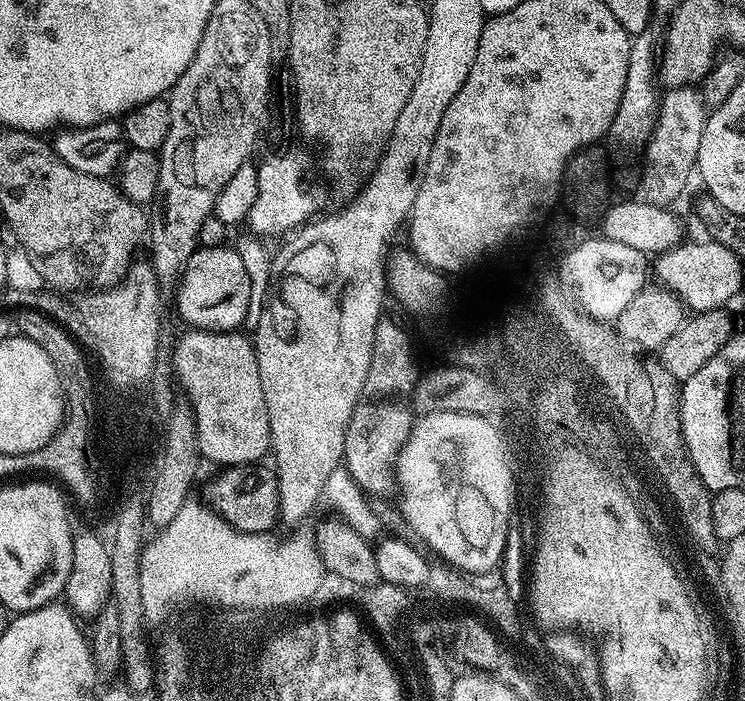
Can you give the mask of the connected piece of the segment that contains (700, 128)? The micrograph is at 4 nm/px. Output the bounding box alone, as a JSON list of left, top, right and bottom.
[642,87,709,206]

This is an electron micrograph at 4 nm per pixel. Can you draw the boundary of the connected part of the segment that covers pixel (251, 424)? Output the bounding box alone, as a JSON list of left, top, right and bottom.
[171,328,272,466]

